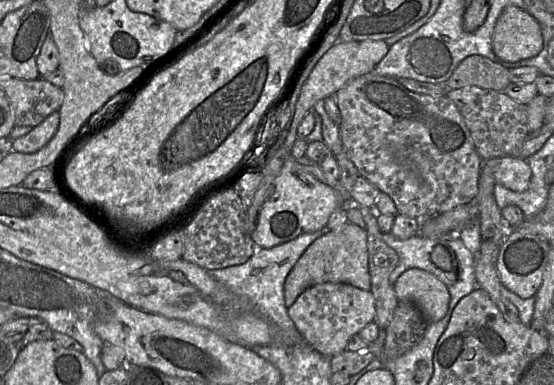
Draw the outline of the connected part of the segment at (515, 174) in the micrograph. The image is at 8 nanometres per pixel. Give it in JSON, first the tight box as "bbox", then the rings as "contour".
{"bbox":[483,156,531,192],"contour":[[[503,156],[483,160],[483,165],[490,167],[496,184],[501,184],[512,191],[523,192],[529,185],[531,169],[527,159]]]}

